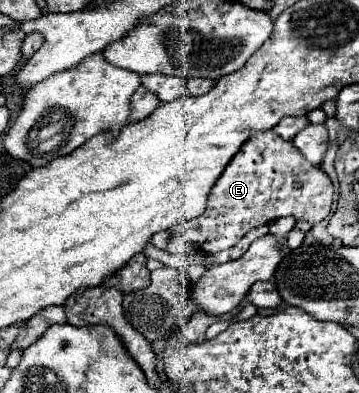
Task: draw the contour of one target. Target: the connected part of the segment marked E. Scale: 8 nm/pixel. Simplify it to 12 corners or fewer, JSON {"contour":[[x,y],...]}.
{"contour":[[255,134],[205,212],[173,226],[205,254],[295,216],[315,226],[333,184],[291,142]]}

